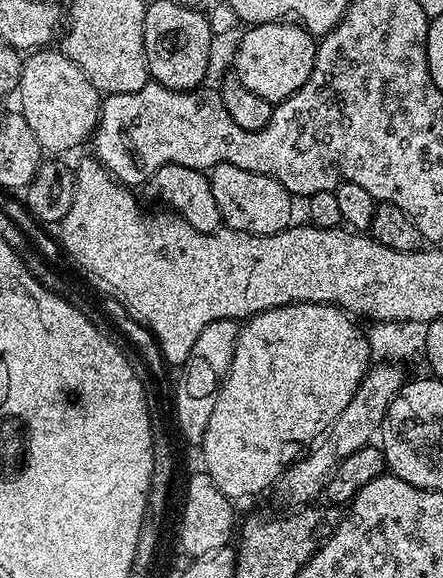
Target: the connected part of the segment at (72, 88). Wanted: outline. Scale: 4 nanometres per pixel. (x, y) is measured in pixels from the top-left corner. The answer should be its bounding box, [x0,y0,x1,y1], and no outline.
[19,48,102,151]

